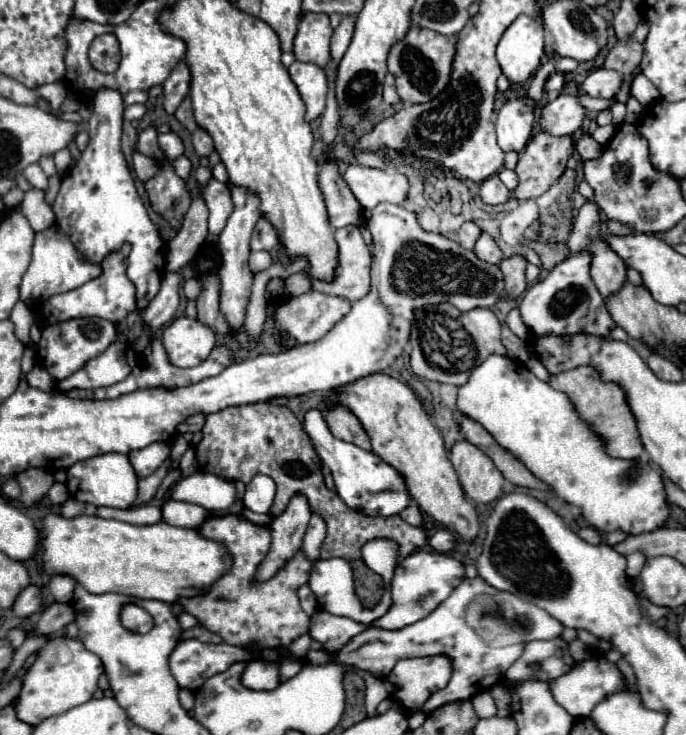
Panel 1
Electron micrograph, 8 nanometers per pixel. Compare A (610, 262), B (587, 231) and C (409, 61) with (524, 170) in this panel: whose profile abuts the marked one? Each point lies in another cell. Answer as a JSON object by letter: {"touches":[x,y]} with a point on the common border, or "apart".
{"A":"apart","B":"apart","C":"apart"}

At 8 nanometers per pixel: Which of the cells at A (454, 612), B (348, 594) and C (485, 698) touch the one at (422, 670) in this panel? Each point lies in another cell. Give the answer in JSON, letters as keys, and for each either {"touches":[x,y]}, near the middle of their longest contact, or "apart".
{"A":{"touches":[423,657]},"B":"apart","C":"apart"}

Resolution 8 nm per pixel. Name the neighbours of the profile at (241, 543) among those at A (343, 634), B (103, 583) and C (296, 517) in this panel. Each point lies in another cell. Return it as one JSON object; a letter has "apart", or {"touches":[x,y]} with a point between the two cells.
{"A":{"touches":[309,624]},"B":{"touches":[221,575]},"C":{"touches":[266,556]}}

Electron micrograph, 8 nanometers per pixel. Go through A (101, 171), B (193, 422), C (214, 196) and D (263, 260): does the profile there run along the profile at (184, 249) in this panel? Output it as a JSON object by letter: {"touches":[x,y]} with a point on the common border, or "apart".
{"A":{"touches":[165,257]},"B":"apart","C":{"touches":[207,210]},"D":"apart"}

